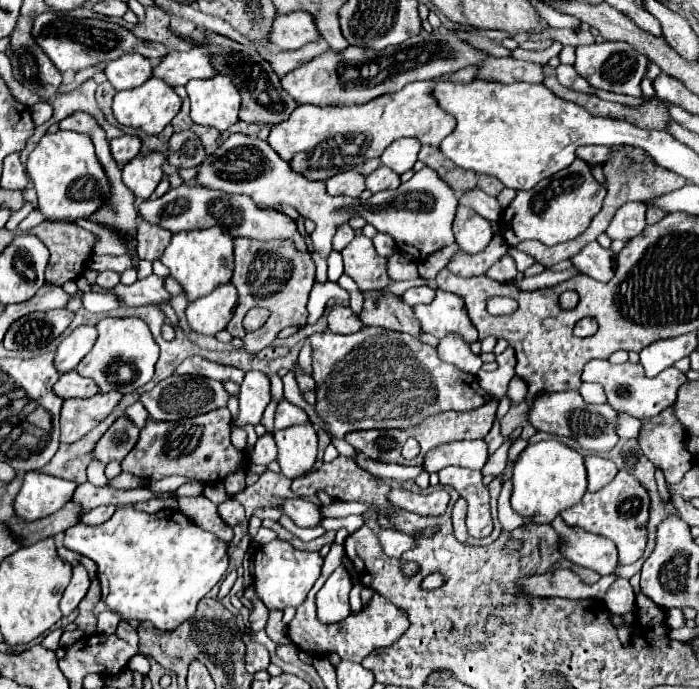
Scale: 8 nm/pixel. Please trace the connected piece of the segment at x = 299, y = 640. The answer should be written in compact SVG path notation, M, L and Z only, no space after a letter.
M334 544L330 554L324 558L324 566L322 566L322 576L318 578L314 588L310 590L308 598L304 600L304 604L298 606L298 612L294 616L294 620L288 624L288 636L290 640L302 648L308 654L314 656L326 656L326 652L336 652L342 660L350 660L350 662L362 662L370 652L378 650L378 648L386 648L390 644L394 644L408 628L408 618L406 612L400 610L398 606L394 606L388 598L384 598L382 594L374 594L368 608L364 608L358 614L352 614L350 618L336 622L336 624L322 624L320 620L316 620L316 592L322 588L324 582L328 580L328 576L336 570L336 566L342 564L342 546Z

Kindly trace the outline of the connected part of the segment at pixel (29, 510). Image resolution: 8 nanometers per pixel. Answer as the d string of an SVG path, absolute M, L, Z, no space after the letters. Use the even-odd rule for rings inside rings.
M28 472L24 484L14 500L14 510L20 518L32 522L54 514L62 508L62 500L72 498L76 482L48 476L42 472Z

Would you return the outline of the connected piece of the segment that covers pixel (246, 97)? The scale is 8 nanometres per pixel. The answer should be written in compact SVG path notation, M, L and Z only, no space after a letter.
M196 28L192 32L192 38L212 58L212 64L218 68L218 72L222 72L224 66L228 68L228 76L232 78L232 82L236 82L236 88L242 94L240 120L250 124L278 124L284 122L298 106L298 102L294 102L294 98L290 98L290 94L282 90L280 78L272 72L270 64L260 56L260 52L254 46L242 46L230 38L208 32L204 28Z

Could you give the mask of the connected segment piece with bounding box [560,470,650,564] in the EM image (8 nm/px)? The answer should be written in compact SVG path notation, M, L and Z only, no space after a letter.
M620 470L616 478L610 484L606 484L602 490L586 492L582 496L582 502L562 510L560 516L570 526L578 526L590 534L610 538L620 552L620 564L634 564L644 554L648 542L646 524L650 516L650 496L648 490L632 474L624 470Z

